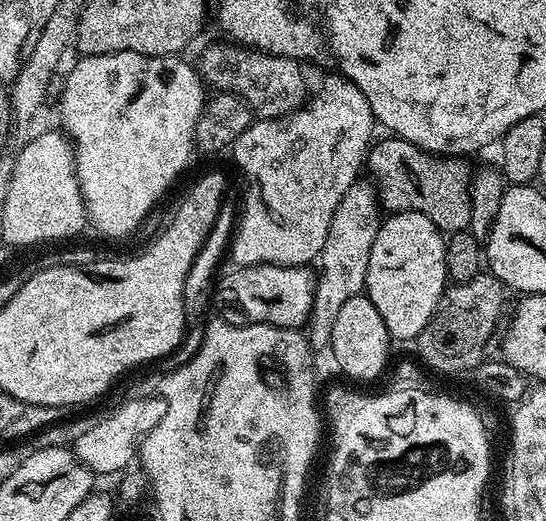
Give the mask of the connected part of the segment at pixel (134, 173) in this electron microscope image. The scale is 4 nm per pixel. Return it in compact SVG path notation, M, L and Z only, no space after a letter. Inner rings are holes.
M116 52L115 54L87 54L77 60L79 62L71 68L70 75L62 86L62 124L64 126L62 128L73 144L78 186L81 188L82 199L86 201L89 225L110 238L124 238L139 228L154 204L163 196L177 174L185 168L190 153L195 153L194 129L198 123L198 117L202 115L202 107L208 101L208 94L205 94L207 91L195 67L191 63L189 66L188 63L181 62L183 59L178 56L157 58L140 52Z

